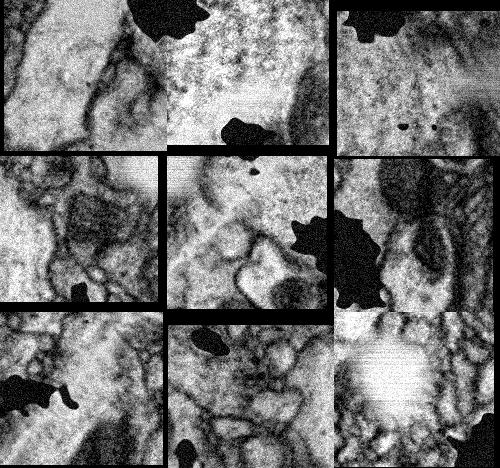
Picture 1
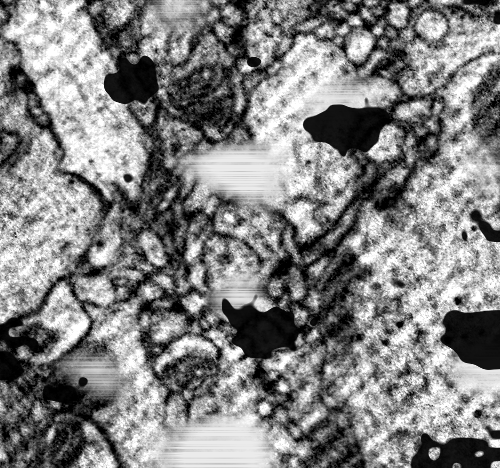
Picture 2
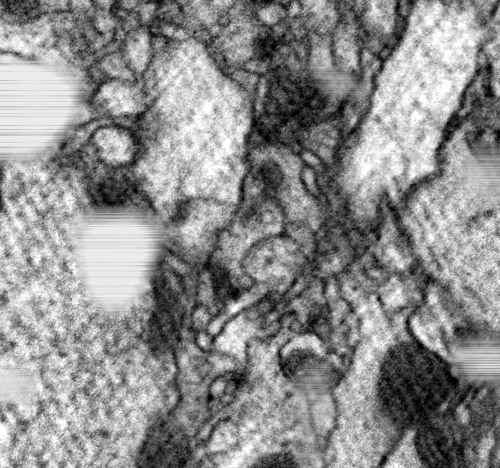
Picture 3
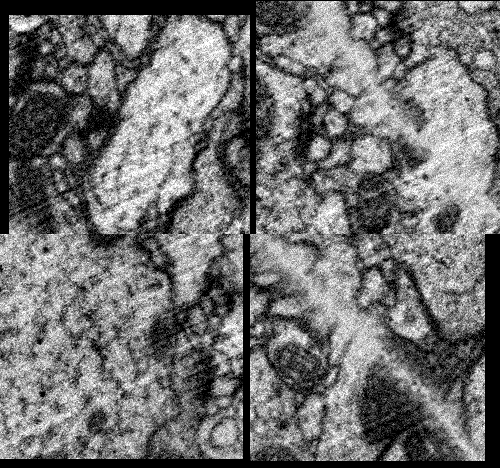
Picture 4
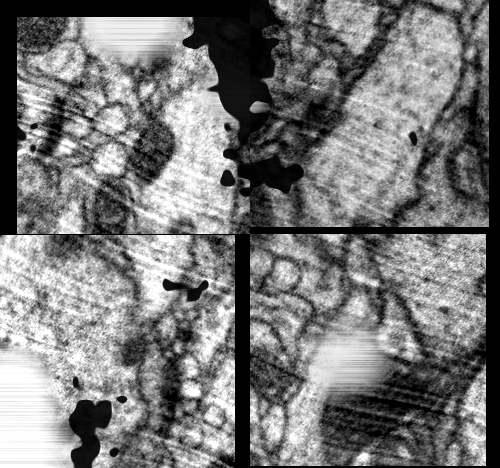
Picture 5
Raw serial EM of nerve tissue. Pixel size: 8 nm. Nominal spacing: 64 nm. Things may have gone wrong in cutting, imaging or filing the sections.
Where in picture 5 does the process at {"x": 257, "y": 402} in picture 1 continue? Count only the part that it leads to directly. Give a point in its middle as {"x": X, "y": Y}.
{"x": 111, "y": 121}

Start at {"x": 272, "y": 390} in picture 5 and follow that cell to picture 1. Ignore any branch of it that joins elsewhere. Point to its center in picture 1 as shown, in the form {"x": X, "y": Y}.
{"x": 145, "y": 325}

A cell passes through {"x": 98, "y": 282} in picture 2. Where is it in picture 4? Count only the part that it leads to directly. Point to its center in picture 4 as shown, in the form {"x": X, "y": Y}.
{"x": 375, "y": 288}

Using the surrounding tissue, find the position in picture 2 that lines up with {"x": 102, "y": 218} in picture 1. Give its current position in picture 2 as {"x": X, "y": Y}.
{"x": 196, "y": 90}

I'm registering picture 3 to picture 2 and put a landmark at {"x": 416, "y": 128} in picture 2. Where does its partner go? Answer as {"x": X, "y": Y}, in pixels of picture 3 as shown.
{"x": 83, "y": 128}

